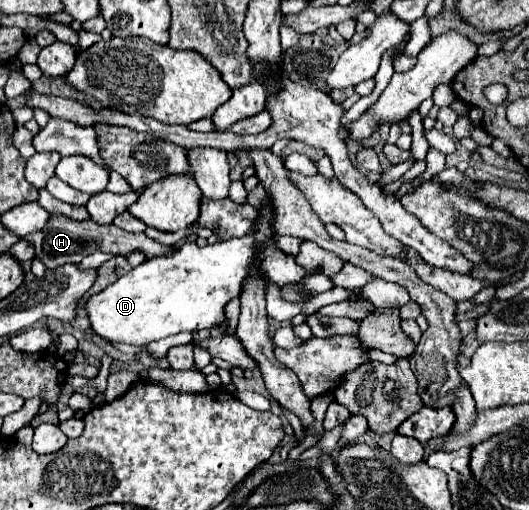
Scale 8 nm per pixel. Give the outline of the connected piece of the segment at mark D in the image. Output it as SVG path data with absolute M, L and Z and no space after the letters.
M248 234L204 246L196 240L186 240L180 250L142 262L112 286L94 294L86 304L92 330L106 340L146 346L178 332L214 328L226 320L224 308L232 298L240 296L252 268L258 268L266 284L274 284L280 290L288 284L300 284L310 274L296 264L296 256L282 252L274 238L256 244L256 238Z

